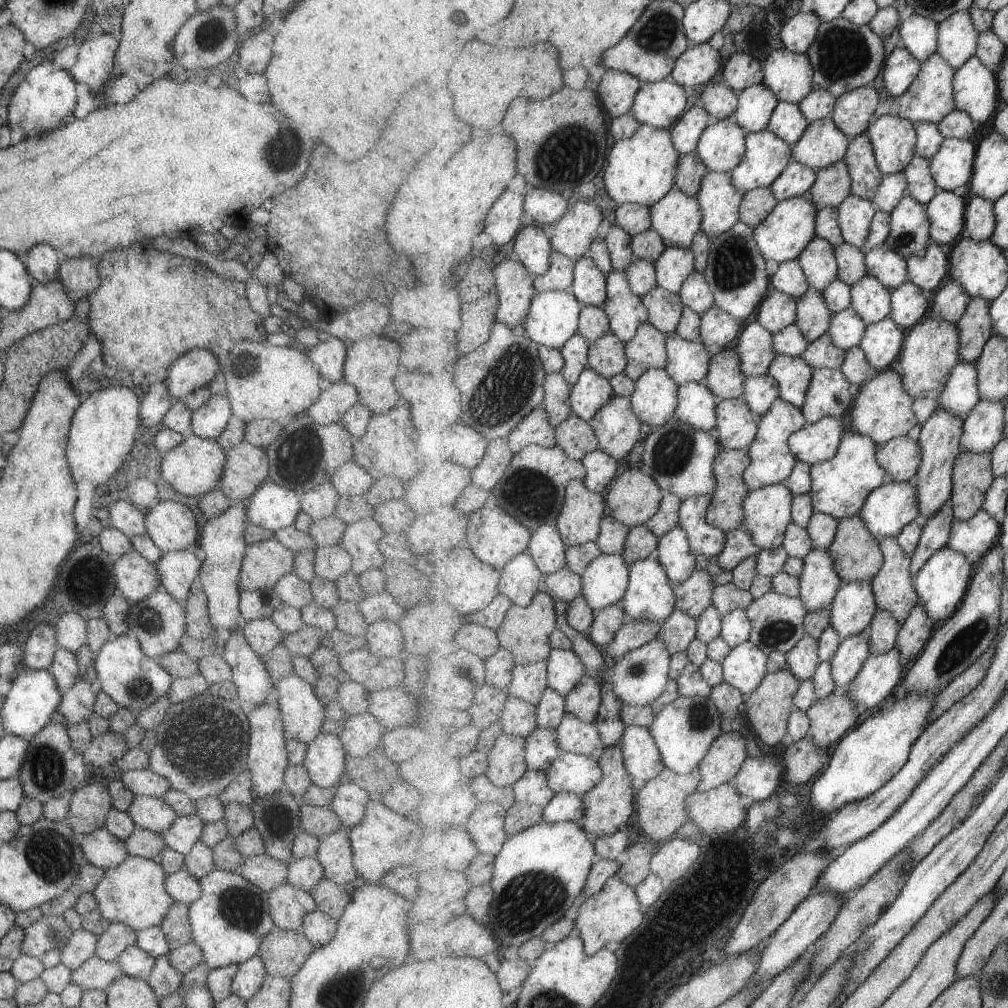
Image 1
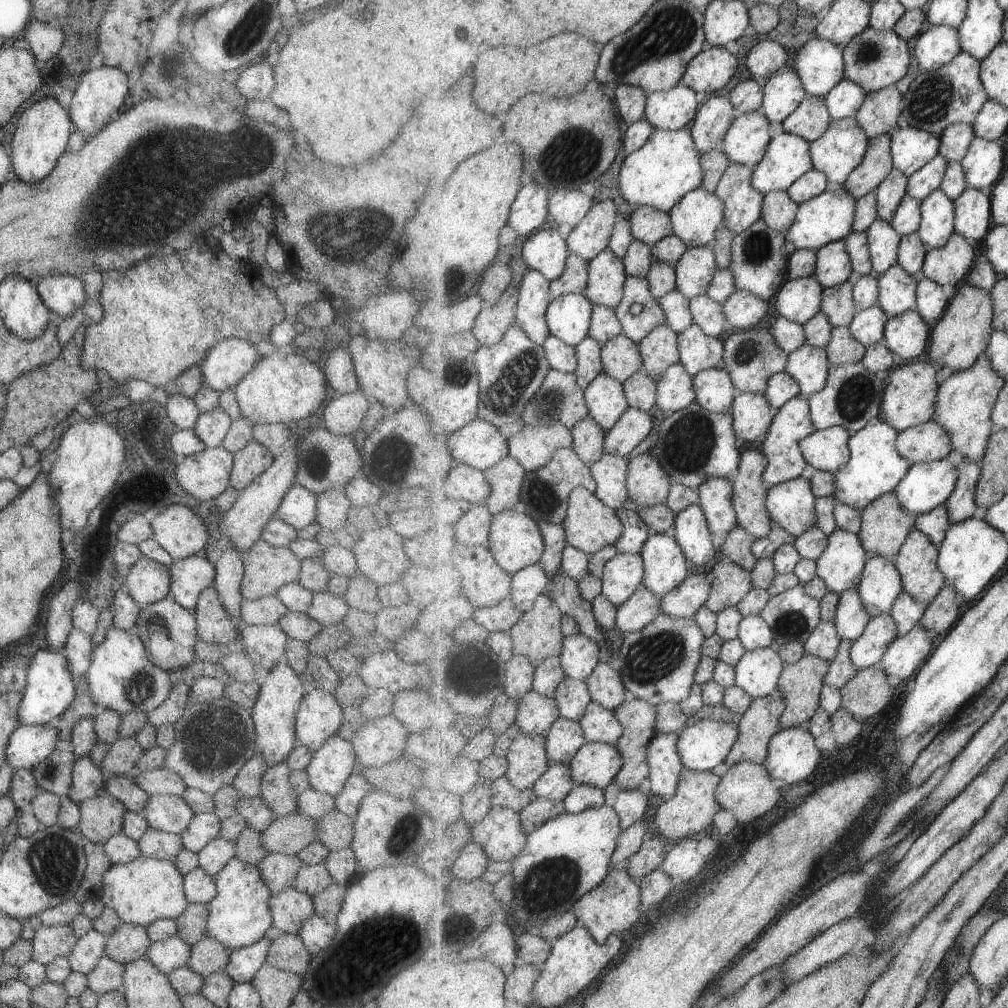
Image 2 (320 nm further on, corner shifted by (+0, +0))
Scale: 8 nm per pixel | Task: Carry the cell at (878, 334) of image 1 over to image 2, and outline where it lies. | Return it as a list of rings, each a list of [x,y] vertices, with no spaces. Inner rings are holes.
[[[909,311],[890,318],[884,342],[900,360],[919,360],[932,337],[929,324],[919,311]]]

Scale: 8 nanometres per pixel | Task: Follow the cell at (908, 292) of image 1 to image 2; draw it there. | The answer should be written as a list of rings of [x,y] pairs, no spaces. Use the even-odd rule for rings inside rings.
[[[920,275],[918,284],[918,310],[927,322],[938,322],[946,313],[949,298],[938,282]]]

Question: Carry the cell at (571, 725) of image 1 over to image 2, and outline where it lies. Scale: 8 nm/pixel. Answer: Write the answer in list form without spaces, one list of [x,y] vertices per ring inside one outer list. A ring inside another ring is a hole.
[[[597,701],[588,706],[580,723],[589,743],[606,742],[617,745],[626,730],[616,711],[608,709]]]

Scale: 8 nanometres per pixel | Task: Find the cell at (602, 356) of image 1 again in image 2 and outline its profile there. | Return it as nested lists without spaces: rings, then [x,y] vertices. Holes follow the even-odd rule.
[[[625,334],[602,345],[602,361],[605,372],[622,383],[644,370],[641,346]]]

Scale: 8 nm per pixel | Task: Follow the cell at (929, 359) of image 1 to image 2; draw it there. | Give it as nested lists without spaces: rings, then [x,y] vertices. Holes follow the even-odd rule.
[[[965,280],[959,287],[959,292],[955,298],[951,299],[951,304],[947,307],[943,318],[935,322],[934,334],[931,337],[931,352],[927,355],[927,360],[931,360],[937,368],[948,367],[952,373],[956,373],[971,368],[978,361],[978,358],[986,352],[990,345],[992,334],[994,333],[994,298],[991,292],[973,286],[969,280]]]

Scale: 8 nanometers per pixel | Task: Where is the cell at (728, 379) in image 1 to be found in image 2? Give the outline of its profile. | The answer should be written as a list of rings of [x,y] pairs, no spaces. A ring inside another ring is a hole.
[[[750,328],[749,330],[733,330],[724,340],[726,363],[725,369],[730,372],[734,385],[739,392],[765,393],[774,374],[786,370],[790,354],[779,346],[771,328]]]

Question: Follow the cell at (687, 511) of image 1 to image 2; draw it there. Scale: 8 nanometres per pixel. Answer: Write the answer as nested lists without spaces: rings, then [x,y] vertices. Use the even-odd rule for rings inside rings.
[[[711,477],[699,488],[700,502],[706,512],[710,531],[713,534],[727,532],[728,534],[738,524],[738,512],[734,505],[733,482],[727,477]]]

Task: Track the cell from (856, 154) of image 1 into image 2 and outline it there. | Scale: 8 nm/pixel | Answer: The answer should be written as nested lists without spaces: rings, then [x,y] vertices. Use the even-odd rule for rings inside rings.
[[[893,169],[890,172],[890,176],[876,190],[878,215],[881,219],[887,222],[891,222],[894,219],[895,211],[902,204],[903,197],[906,196],[909,188],[910,177],[903,174],[902,170]]]

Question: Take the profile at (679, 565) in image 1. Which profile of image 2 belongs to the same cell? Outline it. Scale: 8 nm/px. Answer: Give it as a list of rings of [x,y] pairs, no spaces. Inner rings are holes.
[[[700,504],[691,505],[677,514],[672,533],[695,566],[707,566],[717,556],[713,533],[710,531],[706,512]]]

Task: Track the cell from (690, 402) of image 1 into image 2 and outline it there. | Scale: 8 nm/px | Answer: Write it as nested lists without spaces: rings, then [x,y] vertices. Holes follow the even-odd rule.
[[[721,367],[702,370],[694,376],[696,402],[714,413],[732,410],[735,397],[739,394],[730,372]]]

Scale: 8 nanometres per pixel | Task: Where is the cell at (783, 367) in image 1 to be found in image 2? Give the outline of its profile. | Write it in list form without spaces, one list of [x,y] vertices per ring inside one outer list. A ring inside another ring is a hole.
[[[805,343],[790,354],[786,371],[798,380],[806,399],[825,388],[830,380],[830,358],[826,347]]]

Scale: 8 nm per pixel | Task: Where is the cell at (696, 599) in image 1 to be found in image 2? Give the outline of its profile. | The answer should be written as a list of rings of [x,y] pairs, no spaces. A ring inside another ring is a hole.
[[[727,555],[709,574],[712,578],[712,593],[706,605],[716,613],[738,606],[754,588],[752,572],[734,563]]]

